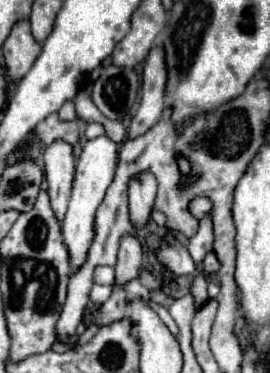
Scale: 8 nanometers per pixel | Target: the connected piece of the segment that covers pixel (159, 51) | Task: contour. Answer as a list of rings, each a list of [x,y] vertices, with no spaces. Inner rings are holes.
[[[154,47],[148,53],[148,65],[144,65],[142,75],[142,99],[138,113],[134,115],[130,127],[128,127],[128,139],[136,139],[144,135],[154,123],[158,123],[162,111],[164,111],[164,89],[166,89],[166,59],[164,59],[164,47]]]

